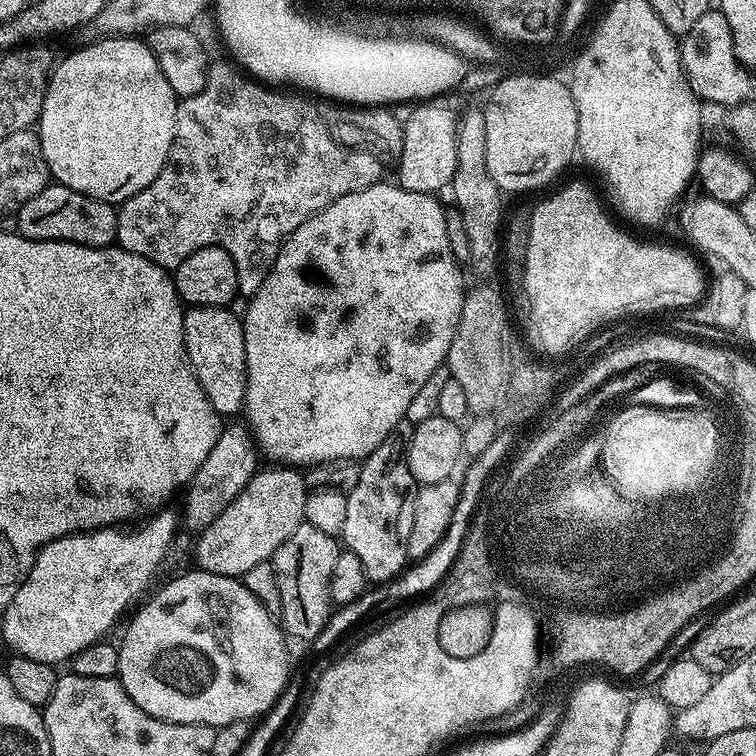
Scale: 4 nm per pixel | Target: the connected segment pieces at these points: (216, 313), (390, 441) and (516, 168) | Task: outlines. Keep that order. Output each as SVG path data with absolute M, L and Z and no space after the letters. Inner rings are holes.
M189 307L184 313L184 345L194 374L206 398L210 398L210 406L222 418L239 413L244 407L248 385L243 319L228 308Z
M393 434L385 438L360 464L358 483L348 493L346 526L342 544L358 558L369 581L389 582L404 572L409 563L406 538L414 522L414 498L417 490L414 474L410 474L405 437Z
M505 75L483 105L486 118L486 170L499 186L501 193L532 192L548 184L577 155L578 110L569 85L555 84L552 77L546 80L527 78L512 80Z

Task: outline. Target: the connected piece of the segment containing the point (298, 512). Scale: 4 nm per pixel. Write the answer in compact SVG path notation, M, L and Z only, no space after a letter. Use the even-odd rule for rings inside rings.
M268 466L257 471L250 478L241 493L209 525L202 528L199 533L200 541L196 544L196 560L199 571L210 574L222 574L223 576L235 576L243 578L246 570L250 570L259 564L271 561L278 546L298 530L298 526L304 523L304 511L306 510L306 498L309 489L304 485L304 472L296 466Z

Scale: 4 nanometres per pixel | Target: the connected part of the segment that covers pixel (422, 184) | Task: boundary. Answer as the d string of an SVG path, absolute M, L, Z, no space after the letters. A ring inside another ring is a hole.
M420 102L407 117L403 117L404 133L402 134L402 154L398 161L400 187L415 192L440 194L447 189L454 178L454 170L458 162L458 146L456 145L457 113L443 108L440 102Z

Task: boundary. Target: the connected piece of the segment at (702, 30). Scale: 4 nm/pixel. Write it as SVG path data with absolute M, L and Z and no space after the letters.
M710 10L690 26L690 30L683 33L679 41L680 61L684 67L684 76L692 88L693 94L705 104L718 104L721 106L731 106L743 104L751 101L752 96L752 76L753 73L741 63L734 50L734 42L730 34L730 26L726 18L718 10Z

